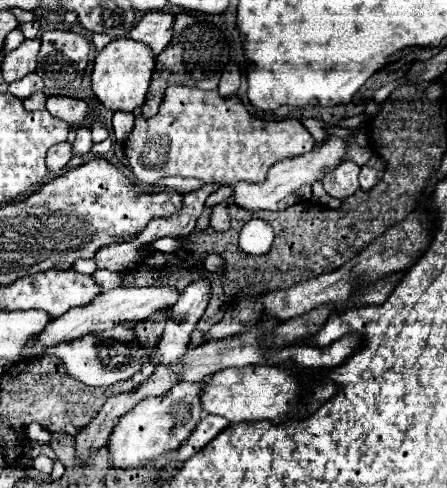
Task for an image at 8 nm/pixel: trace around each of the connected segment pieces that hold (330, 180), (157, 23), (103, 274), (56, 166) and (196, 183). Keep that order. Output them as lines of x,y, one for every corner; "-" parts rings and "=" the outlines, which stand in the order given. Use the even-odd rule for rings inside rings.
346,160
338,168
328,172
328,176
322,178
324,190
334,198
344,200
346,196
352,196
358,190
358,174
360,166
356,162
=
148,12
132,28
130,38
142,44
150,44
152,54
158,56
166,48
166,44
172,40
172,24
174,24
174,14
=
96,270
92,274
96,286
104,292
104,290
110,290
110,288
116,288
120,286
120,276
116,272
110,272
110,270
=
62,142
62,144
56,144
48,150
48,156
46,156
46,168
50,174
60,174
66,164
70,162
72,158
72,146
68,142
=
170,176
170,178
162,178
158,182
158,186
168,186
180,194
188,194
192,190
198,190
202,188
202,182
200,180
194,180
194,178
176,178
176,176

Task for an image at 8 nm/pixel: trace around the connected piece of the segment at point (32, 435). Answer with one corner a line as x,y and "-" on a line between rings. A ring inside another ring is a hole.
30,424
30,426
26,426
26,436
28,436
30,440
40,442
40,444
48,444
48,442
50,442
50,434
48,434
40,424

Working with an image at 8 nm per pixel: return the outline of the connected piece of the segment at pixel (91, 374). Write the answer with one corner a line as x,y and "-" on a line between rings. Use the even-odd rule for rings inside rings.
122,324
104,332
96,332
92,336
82,336
80,340
72,340
72,344
56,344
52,348
44,348
44,352
48,356
60,358
68,376
86,386
110,386
118,380
128,380
144,364
144,350
138,346
136,334

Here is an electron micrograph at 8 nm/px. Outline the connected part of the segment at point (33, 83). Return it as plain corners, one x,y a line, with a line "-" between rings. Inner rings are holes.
34,72
34,74
24,76
22,80
12,82
12,84
8,86
8,92
10,92
12,96
16,96
16,98
24,100
24,98
32,96
34,92
40,92
42,88
44,88
44,82
42,82
42,78
40,78
40,76

